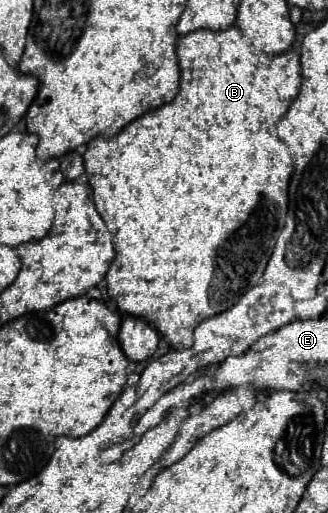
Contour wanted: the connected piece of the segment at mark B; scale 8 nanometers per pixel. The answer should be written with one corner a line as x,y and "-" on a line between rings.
232,24
224,30
212,30
212,28
200,28
188,34
178,36
178,60
182,68
182,84
180,92
172,102
166,102
158,108
146,110
140,114
140,118
132,118
124,130
116,132
114,136
100,134
88,142
88,150
84,154
88,178
94,190
94,200
100,216
104,218
108,230
114,234
116,244
116,258
108,270
108,294
118,302
118,308
128,314
146,316
152,320
160,332
164,332
174,346
192,346
192,334
200,320
210,318
232,304
238,302
238,298
244,294
244,290
258,284
264,276
266,264
274,250
276,232
284,228
286,224
286,200
288,200
288,184
294,170
294,158
284,140
274,134
278,122
286,114
288,106
300,92
302,82
302,64
300,54
296,50
286,50
280,54
264,54
258,52
248,38
244,38
242,30

